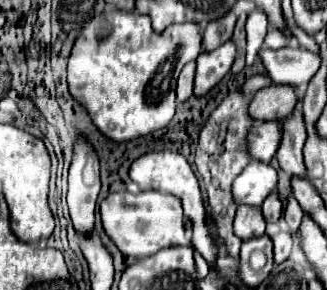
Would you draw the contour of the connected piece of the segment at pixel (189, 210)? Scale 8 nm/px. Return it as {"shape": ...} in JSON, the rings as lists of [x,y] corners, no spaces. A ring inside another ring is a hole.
{"shape":[[[150,151],[140,155],[132,167],[130,167],[130,179],[144,191],[144,189],[156,189],[162,193],[170,193],[176,195],[182,201],[184,207],[184,215],[188,219],[192,219],[194,223],[194,235],[192,235],[192,243],[194,247],[202,253],[204,259],[208,259],[210,263],[214,261],[216,255],[216,247],[212,243],[212,239],[208,237],[208,229],[204,227],[204,205],[202,205],[202,195],[200,195],[200,187],[198,187],[198,179],[192,171],[192,167],[188,165],[188,161],[180,155],[180,153],[172,153],[172,151]]]}

